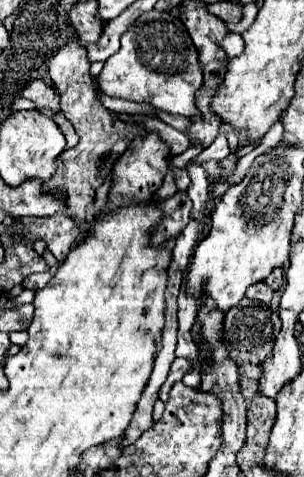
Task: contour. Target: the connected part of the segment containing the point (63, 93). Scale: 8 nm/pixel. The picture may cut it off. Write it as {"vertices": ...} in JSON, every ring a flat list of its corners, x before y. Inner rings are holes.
{"vertices":[[78,38,70,40,52,60,50,60,50,78,54,82,54,88,60,96,60,112,72,122,80,142,76,148,64,150,60,160,64,164,58,166,58,172,52,180,44,182,44,192,56,192,64,190,66,194,66,208,76,226,82,226,82,220,86,222,86,208,94,200,96,190,100,184,104,184,106,176,112,172,112,166,124,154,128,144,134,136,144,134,144,128,120,122,114,112,106,110,102,102,98,100,94,92,94,82,90,78,90,60,86,56,86,48,80,46]]}

